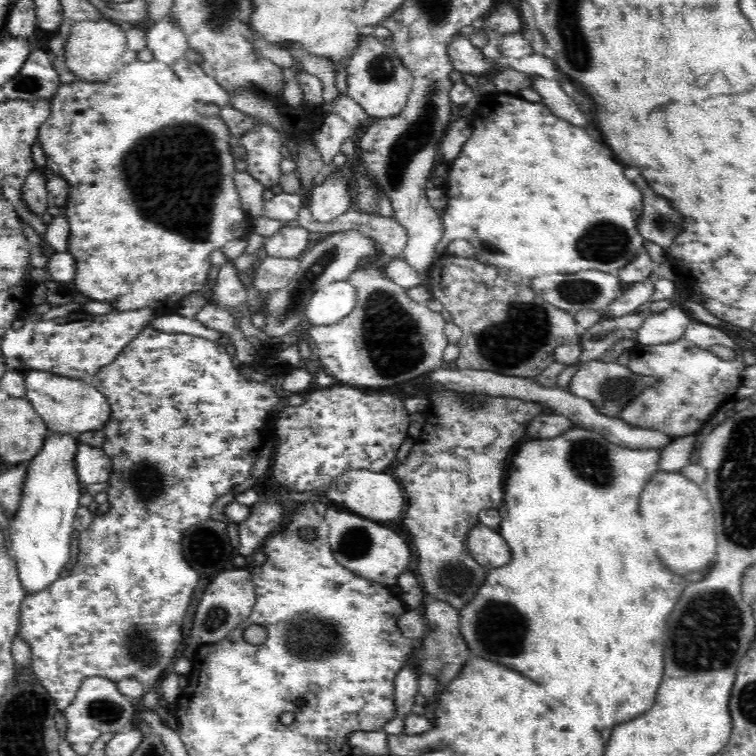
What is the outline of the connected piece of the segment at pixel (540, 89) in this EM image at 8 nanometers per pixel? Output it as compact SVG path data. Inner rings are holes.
M531 76L531 88L542 97L542 102L562 120L568 120L574 126L586 126L584 114L578 110L578 106L570 100L570 96L562 90L556 78L546 79L541 76Z

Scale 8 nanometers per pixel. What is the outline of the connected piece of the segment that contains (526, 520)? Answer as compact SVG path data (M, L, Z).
M575 426L560 436L552 437L550 440L527 440L518 445L518 454L515 454L505 473L504 486L506 494L503 504L497 508L501 516L499 526L500 536L508 543L511 552L511 559L508 564L498 568L489 568L486 578L478 589L477 595L463 608L460 609L459 629L462 638L470 648L472 656L486 658L498 664L504 664L510 670L518 670L522 676L528 676L536 684L548 688L548 694L558 702L558 708L554 708L554 720L556 728L568 728L568 730L580 730L586 726L592 726L596 730L614 728L618 724L630 722L640 712L646 712L656 702L656 692L662 682L664 674L664 648L662 642L658 642L660 634L664 632L666 620L670 612L674 610L676 602L680 600L686 582L683 575L676 576L668 572L662 564L646 562L640 552L640 548L646 548L650 538L644 536L646 528L642 526L642 516L638 514L638 498L642 492L644 482L655 472L660 471L658 466L661 447L648 447L646 449L631 449L611 443L597 432Z

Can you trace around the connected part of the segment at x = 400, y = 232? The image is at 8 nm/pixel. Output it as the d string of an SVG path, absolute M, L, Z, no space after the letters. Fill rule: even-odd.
M303 205L298 212L299 225L308 232L333 234L356 230L376 241L377 246L386 256L398 258L408 243L408 234L394 217L380 214L360 213L349 209L329 223L321 223L312 217L308 206Z

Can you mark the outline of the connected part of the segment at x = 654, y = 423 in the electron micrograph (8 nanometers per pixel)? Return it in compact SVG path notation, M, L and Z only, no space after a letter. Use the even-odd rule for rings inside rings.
M693 320L687 326L682 338L676 340L676 342L658 344L658 346L642 346L640 343L636 343L628 351L630 361L627 366L631 372L656 378L654 386L644 389L620 411L618 418L630 426L660 431L670 437L697 433L711 420L715 411L719 410L720 404L734 399L738 386L743 384L742 372L746 367L743 364L743 349L728 334L707 323ZM713 344L721 344L732 348L736 353L736 358L734 360L722 360L722 358L716 357L716 354L710 350L710 346Z

